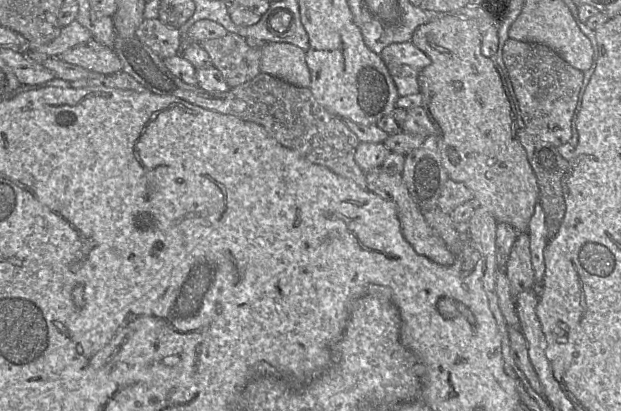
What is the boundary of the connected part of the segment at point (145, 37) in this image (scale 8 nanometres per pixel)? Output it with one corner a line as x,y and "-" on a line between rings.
158,18
144,19
135,36
162,59
173,57
181,51
181,32
169,28

